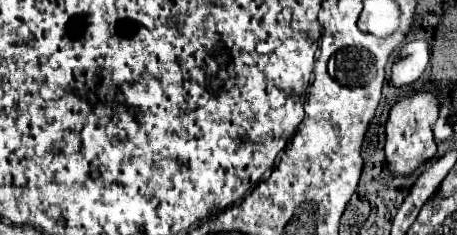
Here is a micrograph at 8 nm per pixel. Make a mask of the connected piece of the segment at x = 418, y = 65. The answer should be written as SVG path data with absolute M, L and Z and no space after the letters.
M415 40L405 44L399 52L397 62L393 64L391 84L399 90L413 84L427 68L427 62L429 62L429 44L425 40Z

